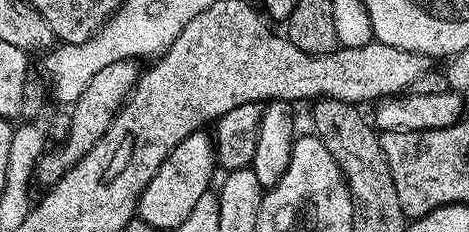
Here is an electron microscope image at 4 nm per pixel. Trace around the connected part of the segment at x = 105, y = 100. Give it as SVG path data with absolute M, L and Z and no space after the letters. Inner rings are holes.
M124 61L108 64L106 68L102 68L102 72L98 72L94 76L90 84L82 91L82 96L70 106L72 115L72 123L68 138L59 143L55 147L56 151L45 153L42 159L36 165L35 177L44 181L44 184L51 184L60 179L68 169L74 164L78 164L78 160L82 160L82 156L86 156L86 152L90 152L90 148L94 148L94 144L98 144L98 140L102 140L102 136L106 132L106 128L110 128L110 124L114 120L114 116L120 111L121 106L128 100L129 94L132 93L133 86L136 85L138 77L137 63L135 61Z

